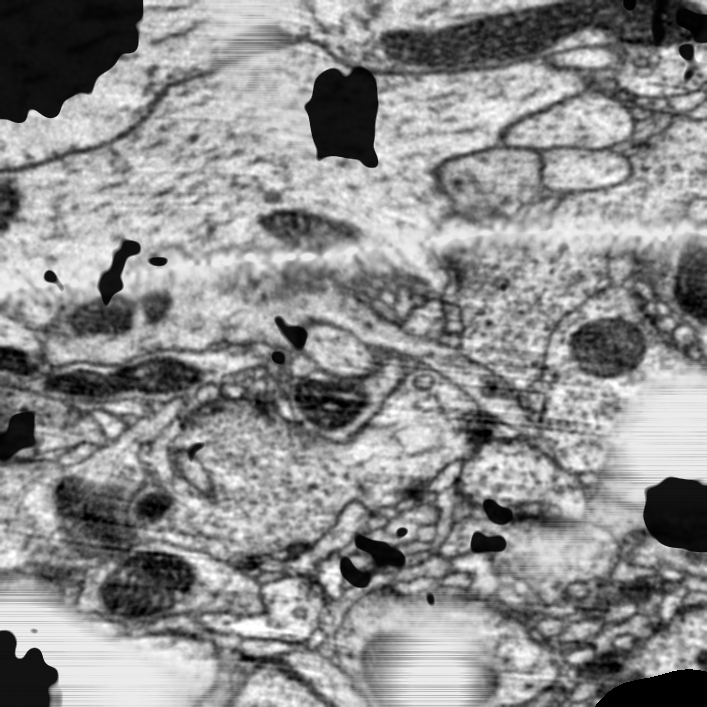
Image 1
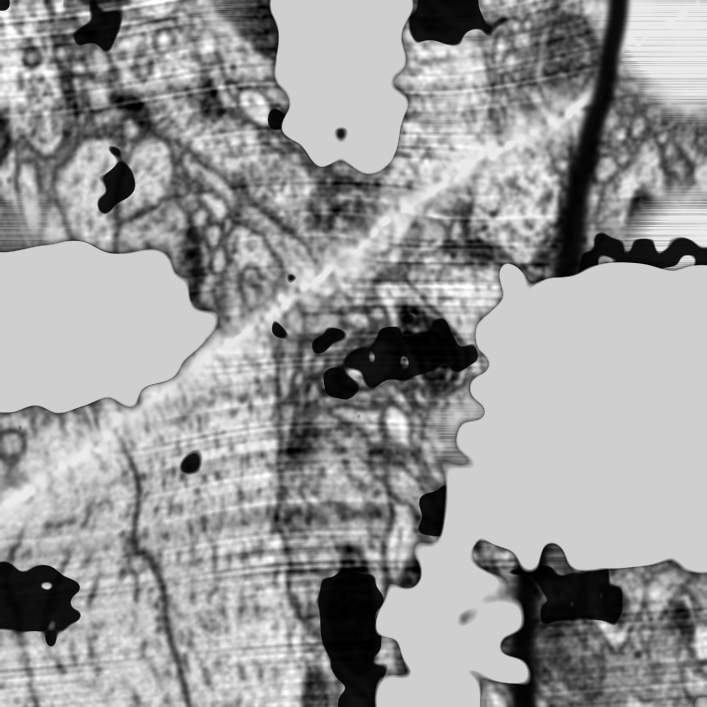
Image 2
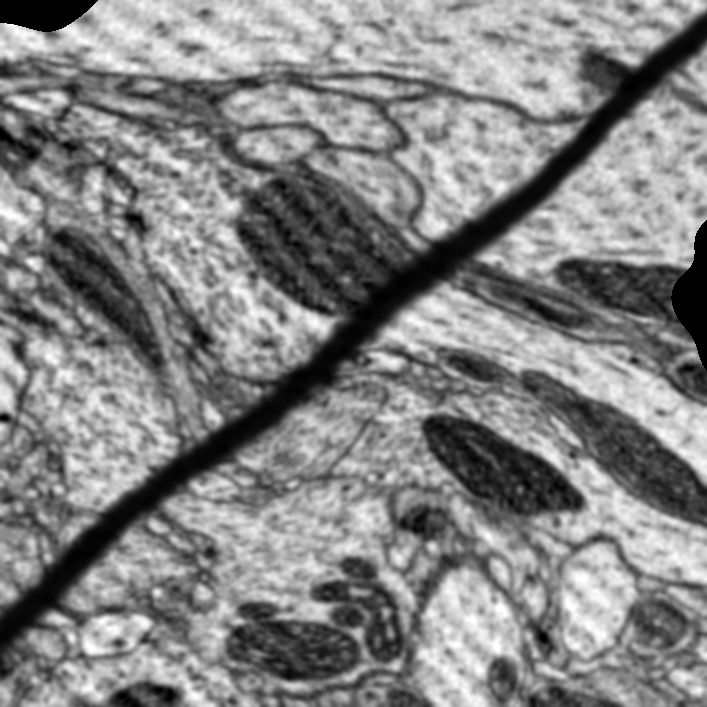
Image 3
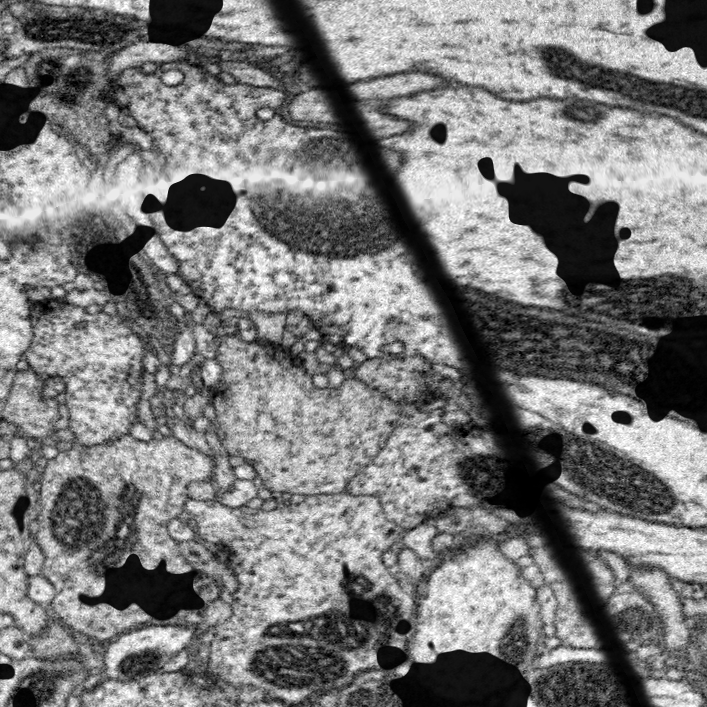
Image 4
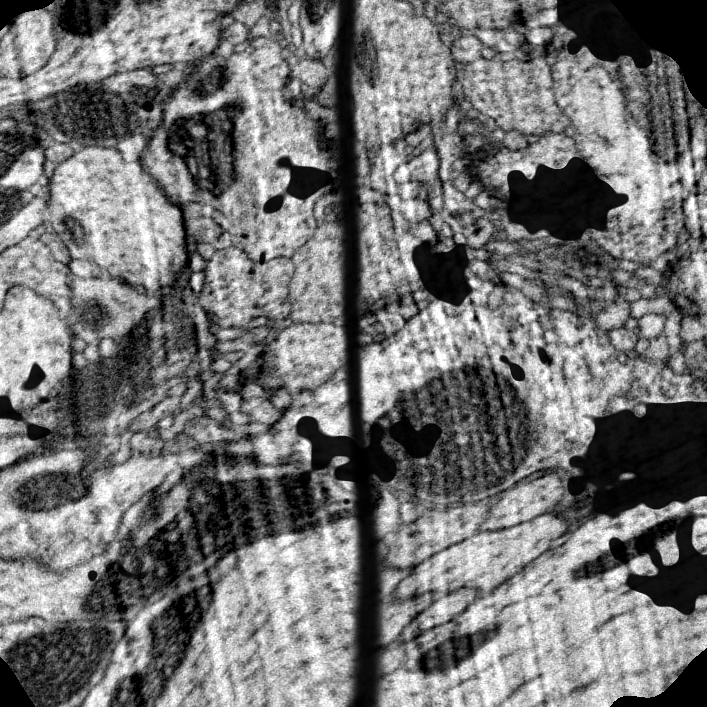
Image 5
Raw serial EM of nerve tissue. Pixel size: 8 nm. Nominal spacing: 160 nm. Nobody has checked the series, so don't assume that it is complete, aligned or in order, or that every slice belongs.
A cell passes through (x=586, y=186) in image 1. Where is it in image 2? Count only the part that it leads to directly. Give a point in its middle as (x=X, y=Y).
(x=145, y=183)

